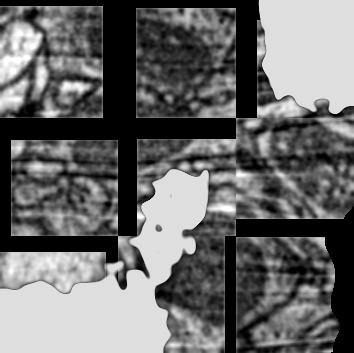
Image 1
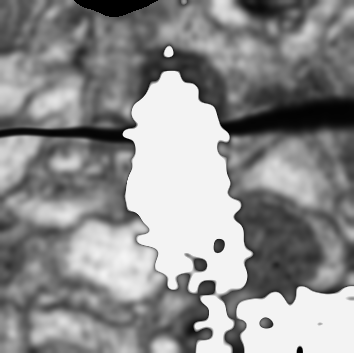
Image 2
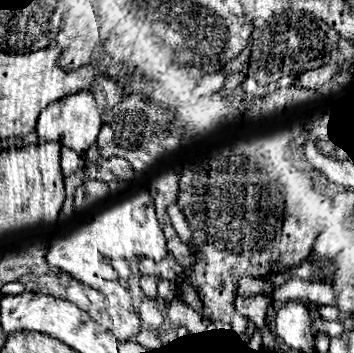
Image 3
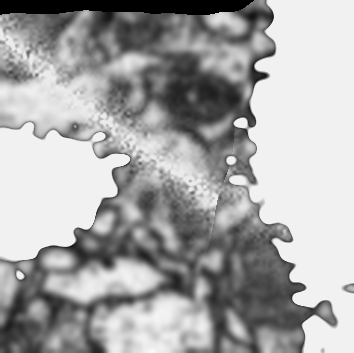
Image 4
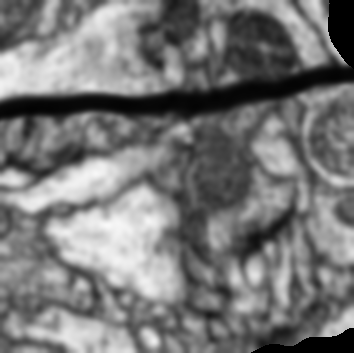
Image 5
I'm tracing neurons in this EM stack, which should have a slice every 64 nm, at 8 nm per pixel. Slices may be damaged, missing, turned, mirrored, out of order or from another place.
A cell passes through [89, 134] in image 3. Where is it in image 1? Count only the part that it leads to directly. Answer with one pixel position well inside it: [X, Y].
[16, 49]

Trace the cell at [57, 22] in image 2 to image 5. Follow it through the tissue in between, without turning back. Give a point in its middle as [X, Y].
[49, 17]

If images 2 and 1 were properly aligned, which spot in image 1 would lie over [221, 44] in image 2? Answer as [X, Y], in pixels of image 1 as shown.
[215, 19]

